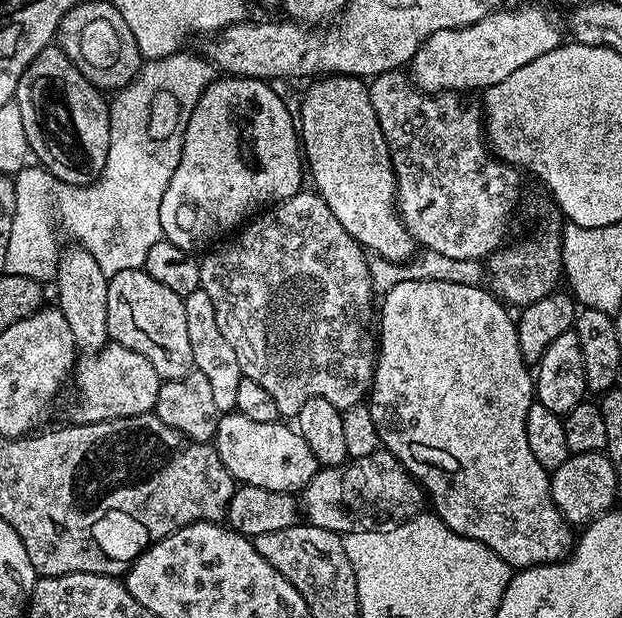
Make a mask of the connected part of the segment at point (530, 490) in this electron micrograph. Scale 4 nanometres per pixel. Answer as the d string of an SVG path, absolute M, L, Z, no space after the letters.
M402 281L382 294L381 300L383 310L379 313L379 345L377 341L377 360L369 390L369 408L380 446L402 463L409 477L422 485L435 516L441 518L457 535L488 545L506 565L516 570L562 561L573 548L573 529L553 503L548 470L543 469L541 463L533 459L533 451L529 451L525 419L533 403L533 373L520 353L515 330L516 318L507 314L508 306L486 288L444 281Z

